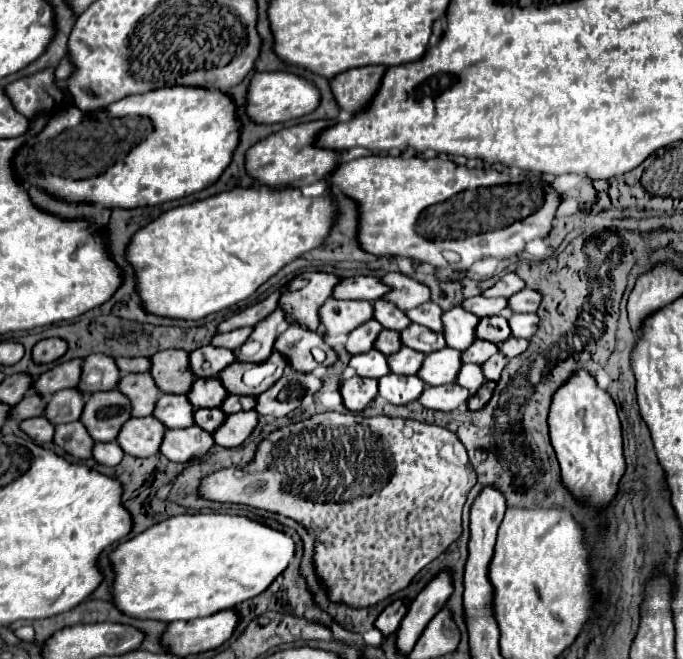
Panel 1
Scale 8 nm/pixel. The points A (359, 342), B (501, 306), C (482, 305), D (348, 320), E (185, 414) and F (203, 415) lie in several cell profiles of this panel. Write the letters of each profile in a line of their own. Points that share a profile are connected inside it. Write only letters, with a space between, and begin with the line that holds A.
A
B C
D
E
F

